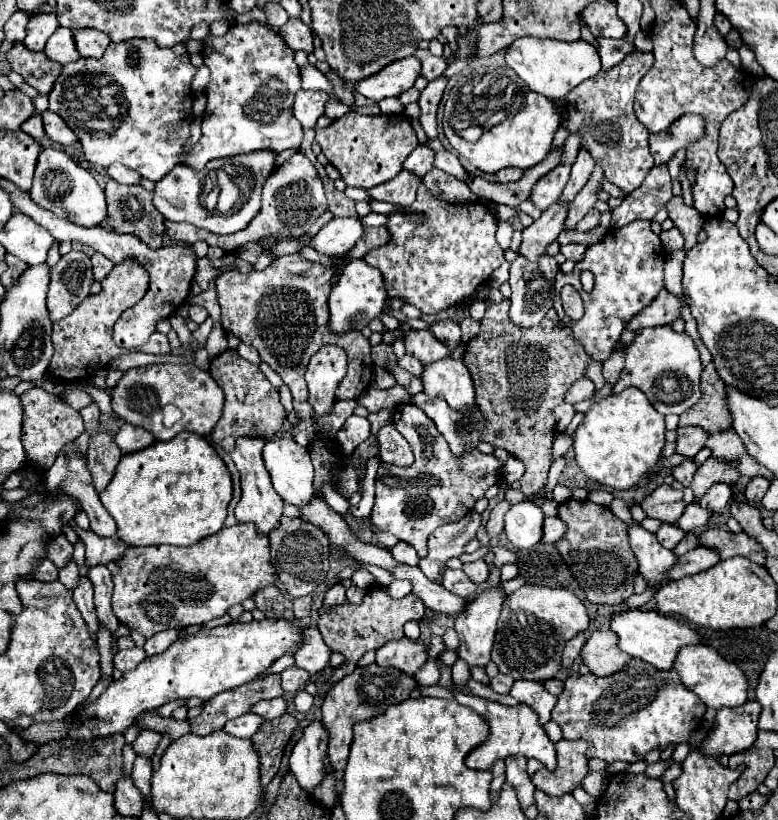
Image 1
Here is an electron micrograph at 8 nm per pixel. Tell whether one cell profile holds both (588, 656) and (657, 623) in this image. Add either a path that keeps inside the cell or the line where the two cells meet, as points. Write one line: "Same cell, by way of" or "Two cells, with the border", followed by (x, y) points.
Two cells, with the border (610, 629), (618, 636), (618, 645), (620, 645), (620, 649), (623, 652), (629, 654), (629, 656), (632, 656), (632, 658)

